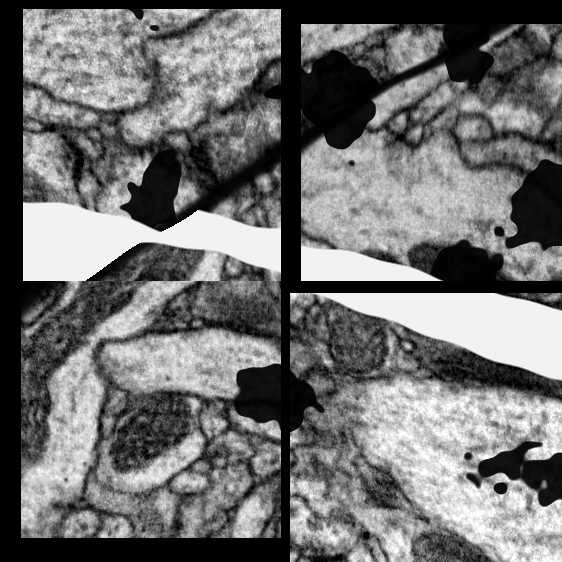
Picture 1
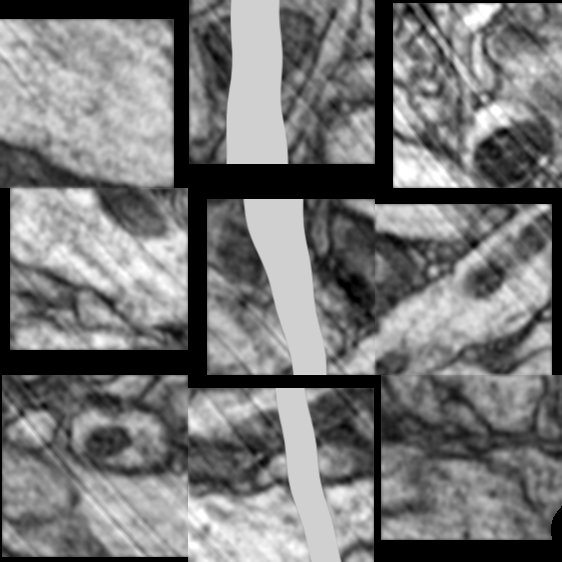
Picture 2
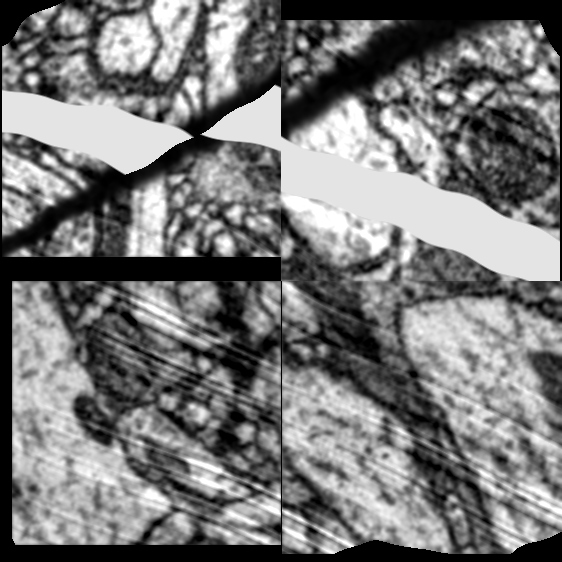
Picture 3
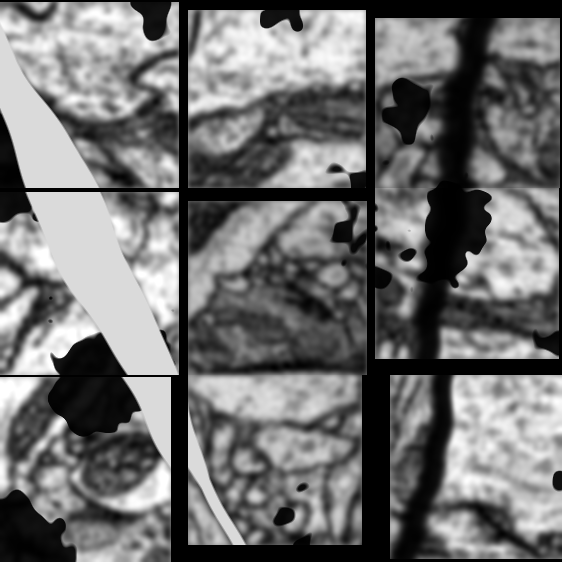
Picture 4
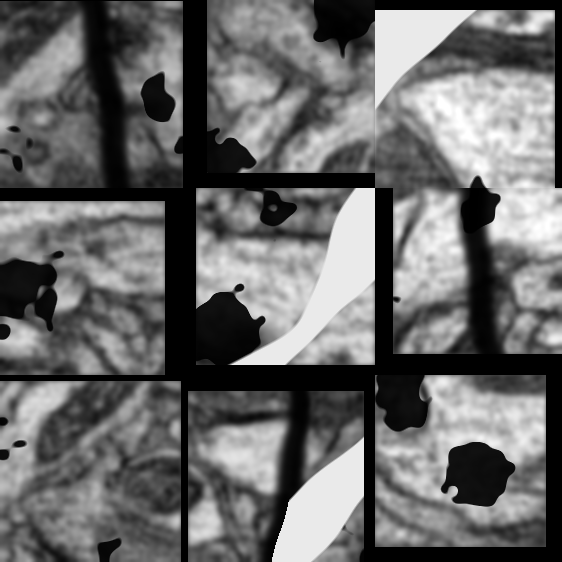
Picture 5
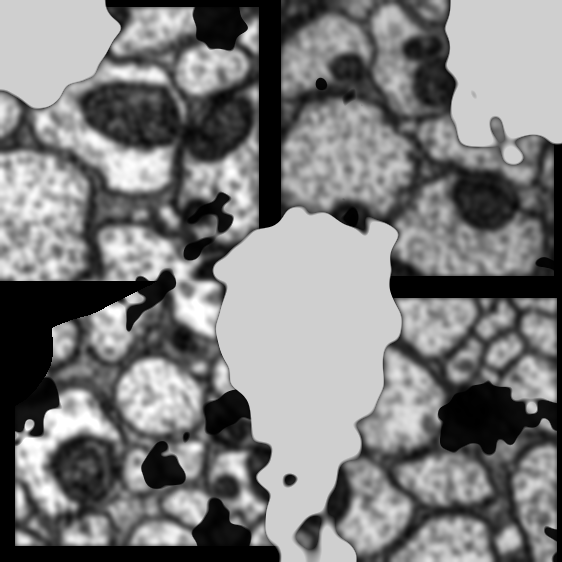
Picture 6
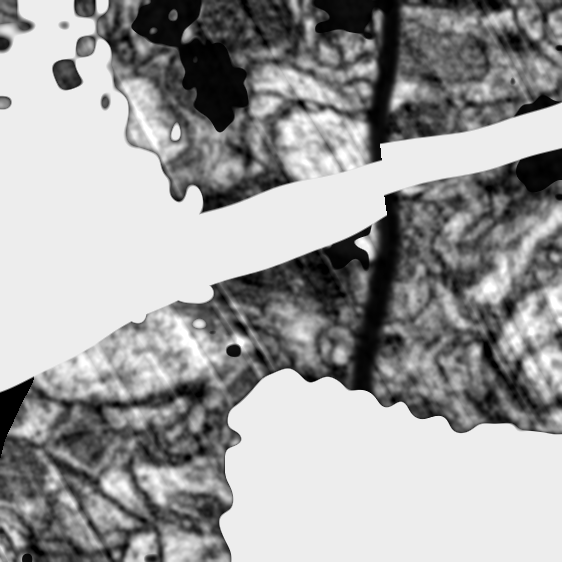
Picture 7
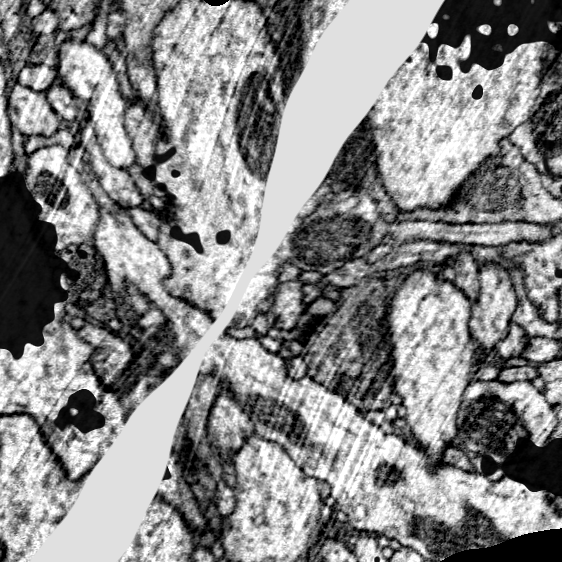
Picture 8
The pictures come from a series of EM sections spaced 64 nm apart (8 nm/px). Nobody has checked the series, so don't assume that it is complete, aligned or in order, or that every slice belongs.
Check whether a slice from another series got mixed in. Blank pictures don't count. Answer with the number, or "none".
6

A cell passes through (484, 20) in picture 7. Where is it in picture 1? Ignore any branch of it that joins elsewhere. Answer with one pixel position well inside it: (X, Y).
(118, 531)

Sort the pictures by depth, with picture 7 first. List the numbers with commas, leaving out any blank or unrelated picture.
7, 3, 5, 4, 2, 8, 1

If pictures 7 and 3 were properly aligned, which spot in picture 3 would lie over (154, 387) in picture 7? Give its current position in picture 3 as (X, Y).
(294, 451)

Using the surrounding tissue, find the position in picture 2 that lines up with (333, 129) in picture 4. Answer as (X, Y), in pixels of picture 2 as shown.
(207, 447)

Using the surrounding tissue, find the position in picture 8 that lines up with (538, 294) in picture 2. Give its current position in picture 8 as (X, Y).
(396, 525)

